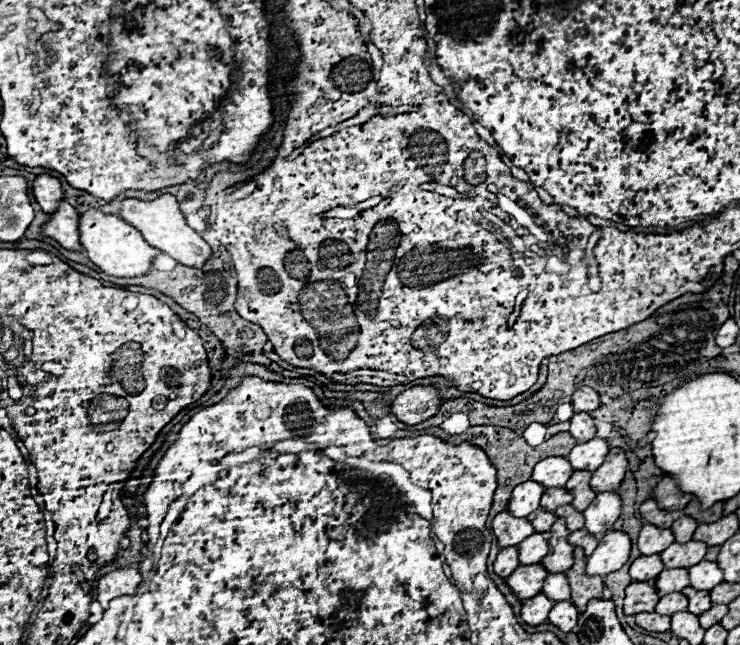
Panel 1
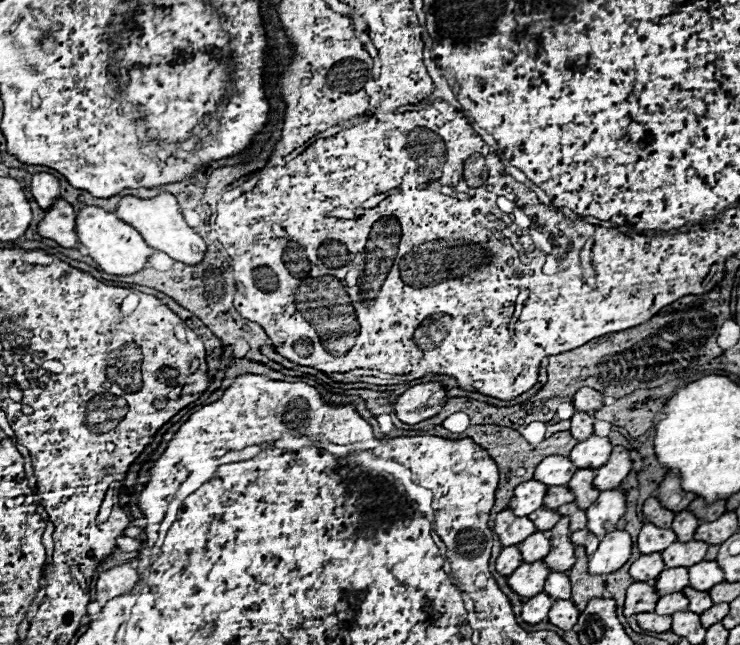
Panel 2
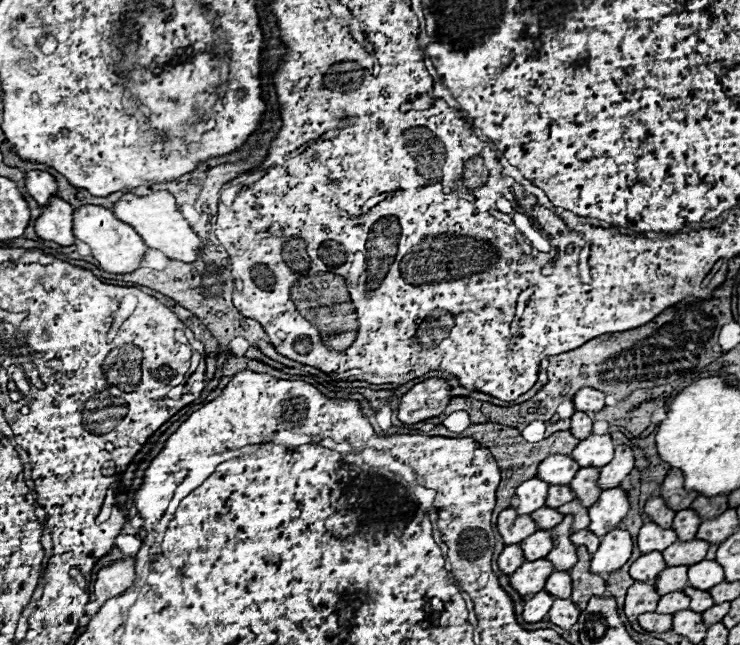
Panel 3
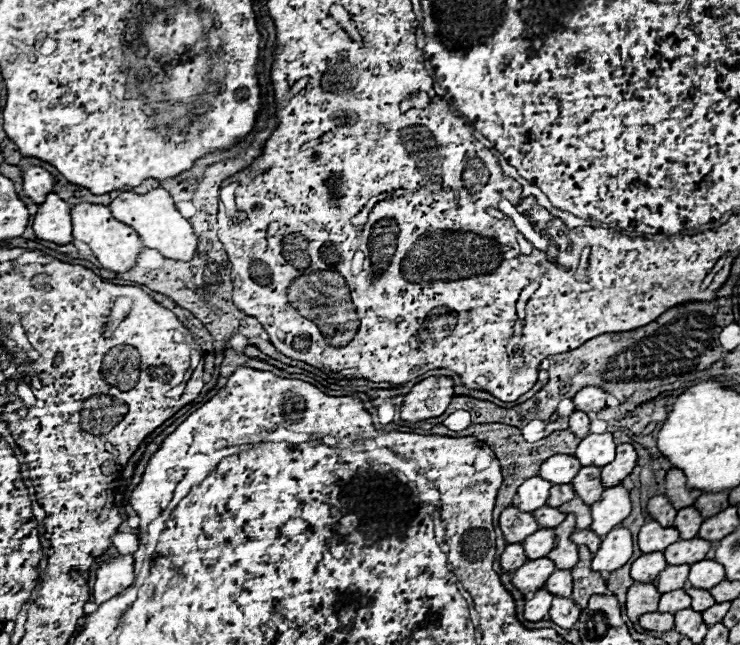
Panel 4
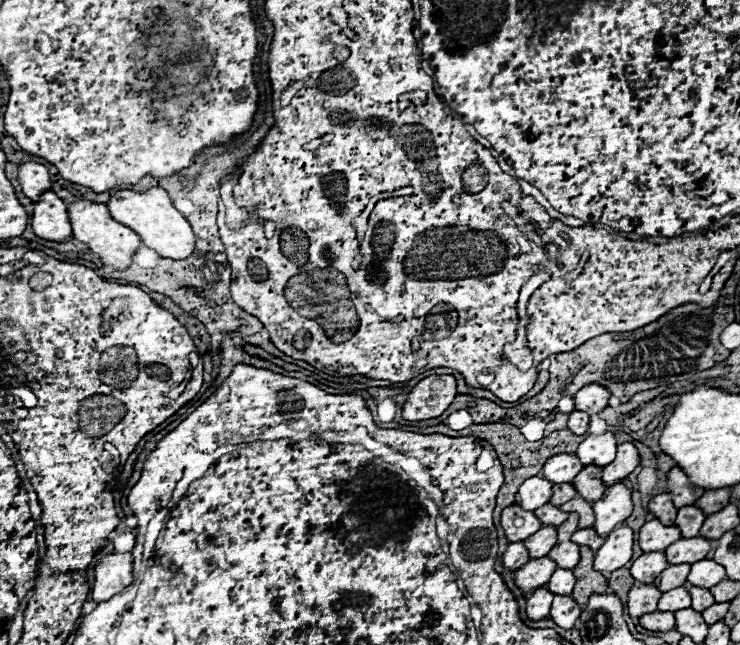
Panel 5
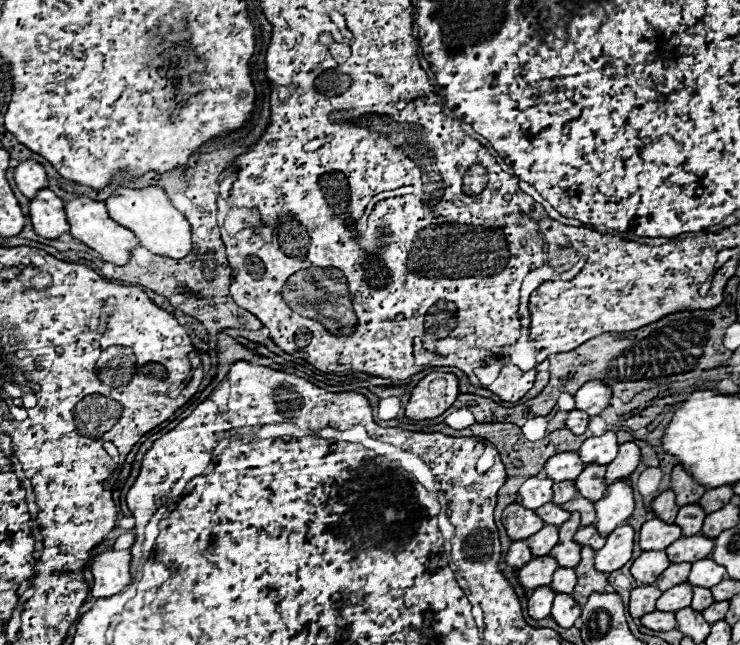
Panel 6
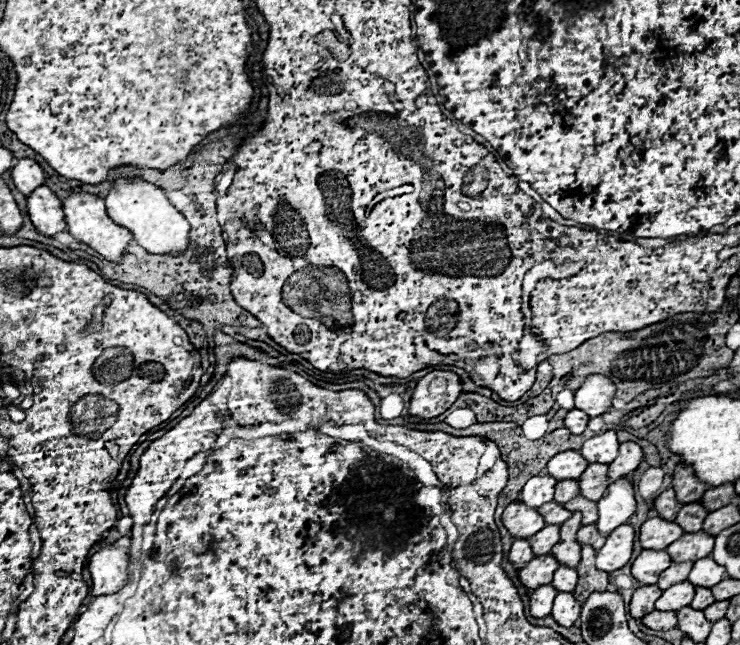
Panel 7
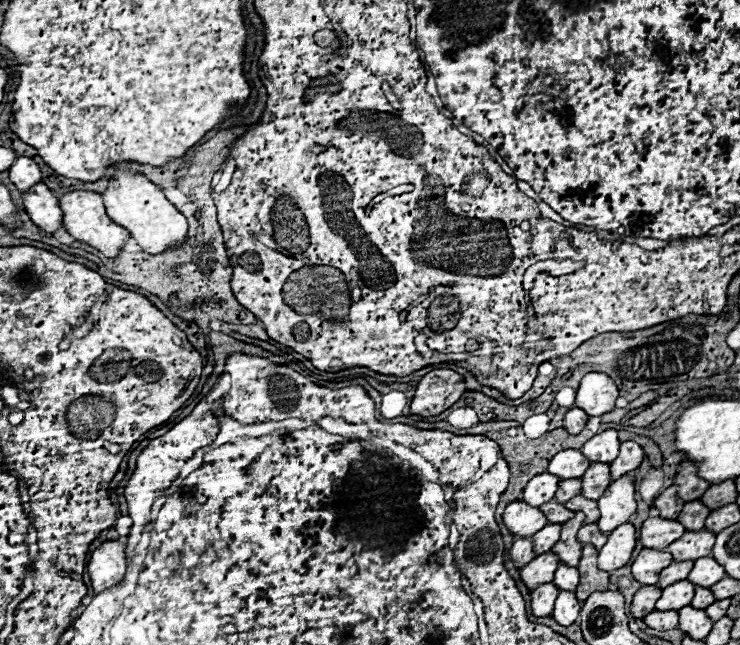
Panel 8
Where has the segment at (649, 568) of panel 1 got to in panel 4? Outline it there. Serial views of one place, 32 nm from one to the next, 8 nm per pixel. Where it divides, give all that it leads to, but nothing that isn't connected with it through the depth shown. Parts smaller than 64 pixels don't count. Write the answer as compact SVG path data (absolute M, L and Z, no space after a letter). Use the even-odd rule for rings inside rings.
M650 552L650 554L642 554L638 560L634 560L630 572L636 582L650 584L656 580L660 570L664 570L666 566L668 566L668 562L664 562L662 552Z

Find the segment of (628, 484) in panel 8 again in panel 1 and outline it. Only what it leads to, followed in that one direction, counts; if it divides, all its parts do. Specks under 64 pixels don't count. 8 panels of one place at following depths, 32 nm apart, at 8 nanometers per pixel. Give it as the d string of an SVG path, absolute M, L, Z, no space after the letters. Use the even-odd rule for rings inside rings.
M600 492L596 500L584 510L586 516L586 530L594 536L604 536L614 528L614 522L622 514L622 498L620 494Z

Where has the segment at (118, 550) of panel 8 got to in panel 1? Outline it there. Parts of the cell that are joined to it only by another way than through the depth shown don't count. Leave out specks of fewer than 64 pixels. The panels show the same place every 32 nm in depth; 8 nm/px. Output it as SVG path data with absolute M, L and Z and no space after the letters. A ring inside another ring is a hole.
M118 568L114 572L108 572L104 574L100 580L98 580L98 602L102 604L102 608L108 606L108 602L112 598L118 598L118 596L124 596L124 594L134 594L136 586L140 584L140 574L136 568Z

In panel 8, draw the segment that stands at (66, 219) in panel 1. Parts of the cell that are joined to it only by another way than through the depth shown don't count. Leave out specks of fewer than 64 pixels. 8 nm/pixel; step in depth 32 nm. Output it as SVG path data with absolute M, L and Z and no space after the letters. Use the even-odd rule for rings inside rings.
M38 182L28 192L22 194L24 210L46 232L56 232L62 226L62 210L58 206L58 198L48 190L46 184Z

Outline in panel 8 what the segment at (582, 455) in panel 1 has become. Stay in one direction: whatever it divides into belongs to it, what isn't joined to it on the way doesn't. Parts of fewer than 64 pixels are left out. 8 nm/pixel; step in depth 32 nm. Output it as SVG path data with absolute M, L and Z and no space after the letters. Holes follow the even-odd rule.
M604 430L600 434L596 434L594 438L590 438L584 446L582 446L582 454L590 460L590 462L612 462L618 456L618 432L616 430Z

